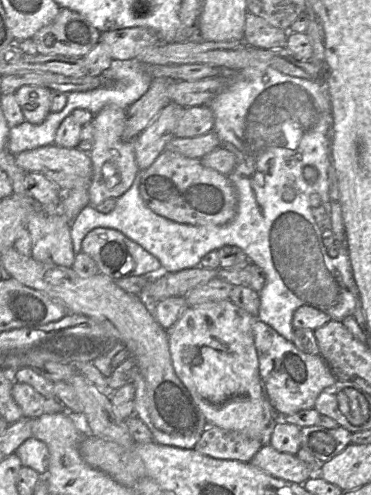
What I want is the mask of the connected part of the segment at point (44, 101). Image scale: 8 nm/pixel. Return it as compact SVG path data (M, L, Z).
M21 86L14 93L26 121L38 125L51 113L51 90L39 86Z

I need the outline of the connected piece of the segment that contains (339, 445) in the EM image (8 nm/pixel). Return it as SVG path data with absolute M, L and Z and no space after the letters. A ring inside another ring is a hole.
M308 426L300 430L300 446L320 462L328 462L351 444L352 433L344 427L334 429Z

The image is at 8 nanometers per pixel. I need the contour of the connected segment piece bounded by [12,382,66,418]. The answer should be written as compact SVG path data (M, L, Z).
M16 382L12 387L12 396L26 418L66 412L64 405L57 398L44 397L26 383Z

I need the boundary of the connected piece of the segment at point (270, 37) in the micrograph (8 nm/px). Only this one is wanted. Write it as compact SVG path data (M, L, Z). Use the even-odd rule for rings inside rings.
M247 12L243 42L247 46L265 50L286 48L288 32L274 27L263 18Z

